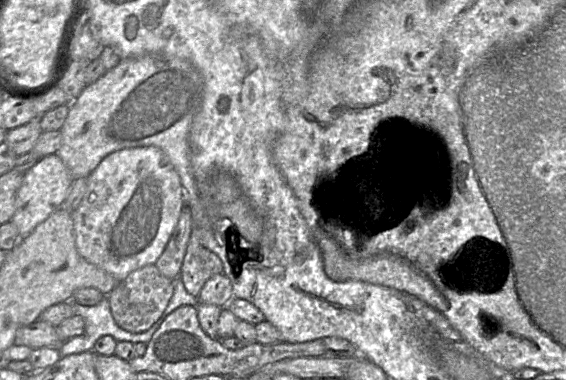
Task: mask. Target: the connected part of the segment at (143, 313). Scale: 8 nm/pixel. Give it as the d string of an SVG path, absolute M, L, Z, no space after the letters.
M155 264L131 272L108 295L111 313L122 329L131 333L147 331L166 309L174 292L174 281L160 273Z

